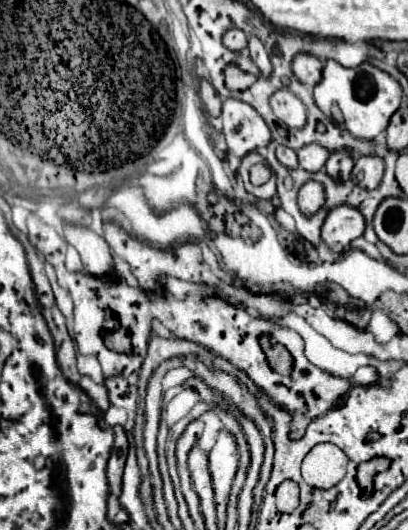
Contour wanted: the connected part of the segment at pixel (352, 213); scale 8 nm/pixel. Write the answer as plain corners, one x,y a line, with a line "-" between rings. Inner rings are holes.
340,205
334,207
322,227
322,241
334,253
344,253
348,245
364,233
364,217
358,209

